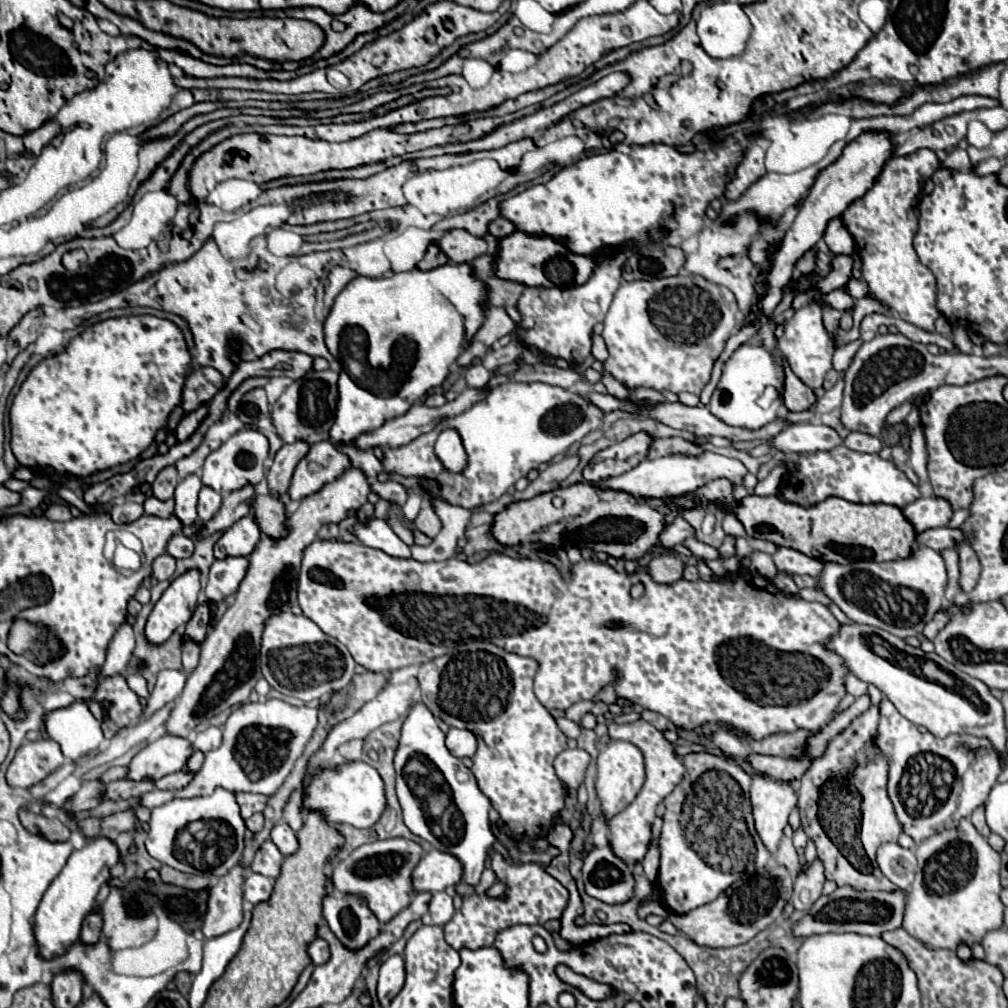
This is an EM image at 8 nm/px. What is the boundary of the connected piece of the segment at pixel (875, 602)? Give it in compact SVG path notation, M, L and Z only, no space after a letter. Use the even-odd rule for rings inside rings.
M913 545L913 551L905 559L889 563L861 561L851 565L827 563L817 577L797 575L793 577L799 589L821 589L851 621L881 627L901 639L921 635L925 623L933 619L939 607L945 603L947 571L941 555L929 547Z

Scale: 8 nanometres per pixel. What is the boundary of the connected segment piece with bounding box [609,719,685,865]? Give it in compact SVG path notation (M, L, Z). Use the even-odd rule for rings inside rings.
M643 719L635 721L635 723L627 723L627 725L611 723L609 735L611 735L611 739L623 739L623 741L637 745L645 755L645 769L647 769L645 785L641 787L637 799L633 803L629 803L629 807L625 807L625 811L619 811L617 815L613 815L613 819L609 819L609 833L611 833L609 847L611 847L611 851L623 863L637 865L637 863L643 861L647 847L651 843L651 827L653 827L653 821L655 821L655 809L675 789L675 785L681 781L685 767L681 763L681 757L677 757L673 753L673 745L663 737L663 733L657 731L653 725L645 723Z

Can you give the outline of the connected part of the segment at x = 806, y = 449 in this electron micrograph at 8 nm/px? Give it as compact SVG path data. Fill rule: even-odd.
M797 423L771 437L769 445L781 453L815 453L829 451L841 445L841 437L835 429L821 423Z

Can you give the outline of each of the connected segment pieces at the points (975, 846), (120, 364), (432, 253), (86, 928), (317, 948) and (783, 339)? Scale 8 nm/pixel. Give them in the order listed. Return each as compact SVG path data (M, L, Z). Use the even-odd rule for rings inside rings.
M961 819L959 827L953 831L943 831L939 835L933 835L917 847L917 861L919 869L915 875L913 885L907 889L907 909L903 919L903 929L911 933L913 937L921 939L931 949L957 949L959 943L981 943L987 931L999 929L1003 923L1003 903L999 899L1001 883L999 883L999 853L989 847L987 839L977 833L973 823L969 819Z
M141 315L141 317L119 317L119 319L107 319L107 321L101 321L97 325L91 325L85 329L83 335L77 335L69 345L67 349L61 353L61 355L55 355L55 357L49 357L49 359L43 359L31 373L29 377L25 379L25 383L21 385L19 393L15 395L13 399L13 405L11 405L11 447L13 447L13 453L17 457L17 461L23 465L23 467L53 467L55 471L59 473L71 473L71 475L79 475L79 477L87 477L91 473L97 473L97 471L105 471L109 467L115 467L115 465L121 465L121 463L127 463L131 459L137 459L141 455L141 451L145 451L151 443L153 443L153 437L155 433L167 425L167 417L169 413L173 411L173 407L177 407L181 403L181 391L183 391L183 381L185 381L185 367L191 363L191 353L187 351L185 347L185 339L183 339L183 333L181 329L171 323L169 319L159 319L159 317L153 317L153 315ZM149 385L159 385L163 391L165 391L165 397L157 397L157 395L151 395L147 389Z
M429 245L427 251L425 251L425 255L423 255L423 259L417 263L417 267L419 267L421 271L431 271L433 267L441 267L441 265L445 265L447 261L449 261L449 259L439 251L437 245Z
M101 911L89 913L85 917L79 941L85 943L85 945L95 945L99 941L99 937L101 937Z
M315 939L311 945L309 945L309 957L315 965L323 965L327 959L329 959L329 945L325 943L325 939Z
M807 305L797 309L797 313L785 323L785 331L779 337L777 349L787 359L791 371L811 389L823 385L825 373L831 369L831 355L835 351L835 339L823 327L821 321L821 305Z

